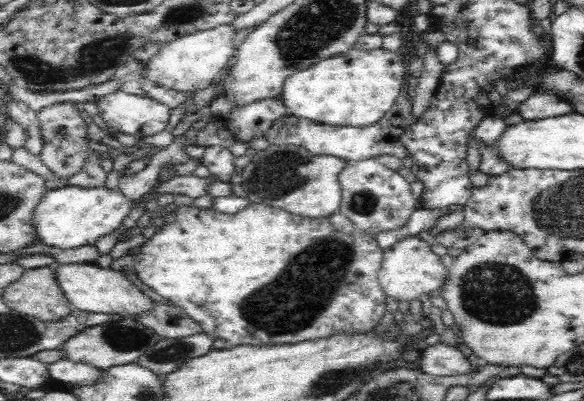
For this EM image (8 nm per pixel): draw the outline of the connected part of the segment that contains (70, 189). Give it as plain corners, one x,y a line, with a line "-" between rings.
58,186
47,191
41,202
37,204
35,222
33,222
37,227
36,242
62,249
95,244
100,236
123,230
121,222
127,218
131,208
134,208
134,202
133,199
125,196
119,187

